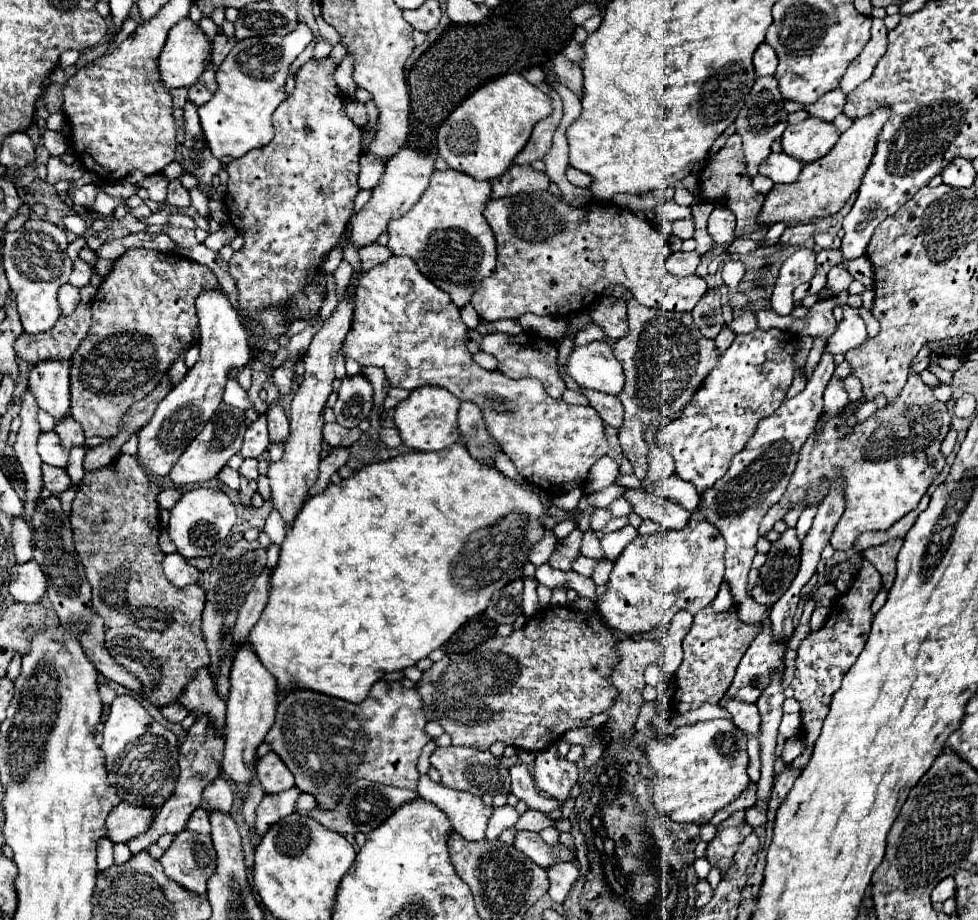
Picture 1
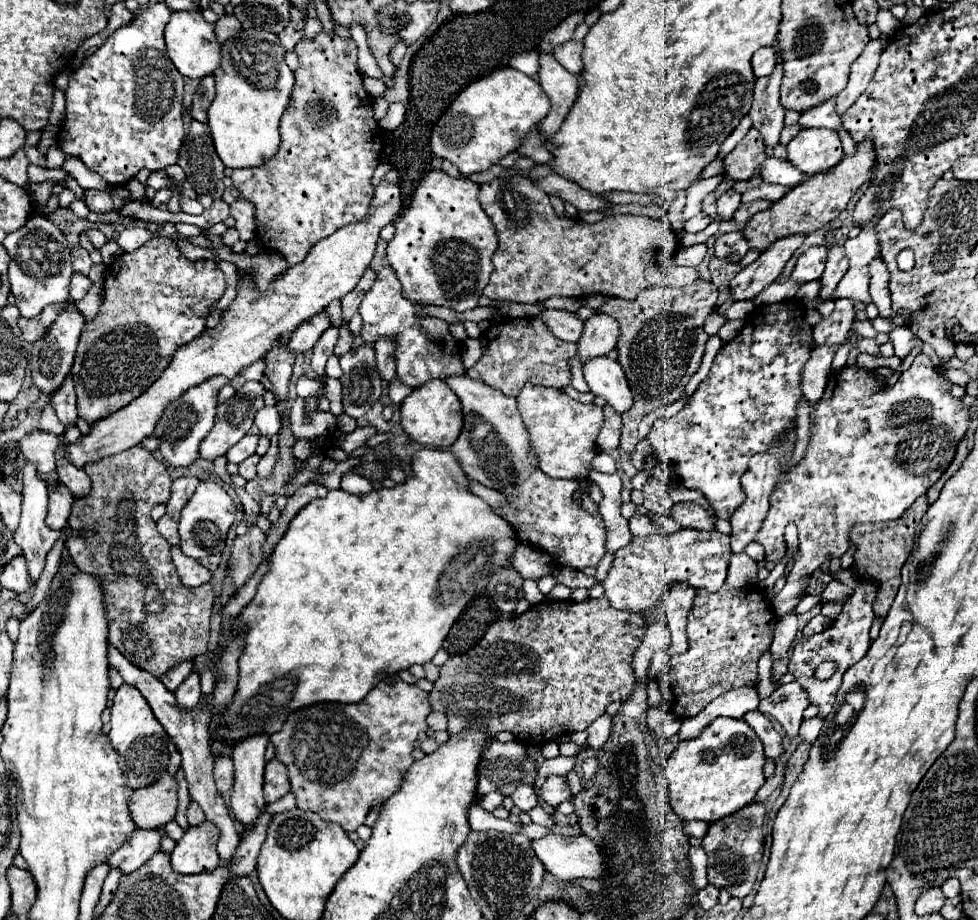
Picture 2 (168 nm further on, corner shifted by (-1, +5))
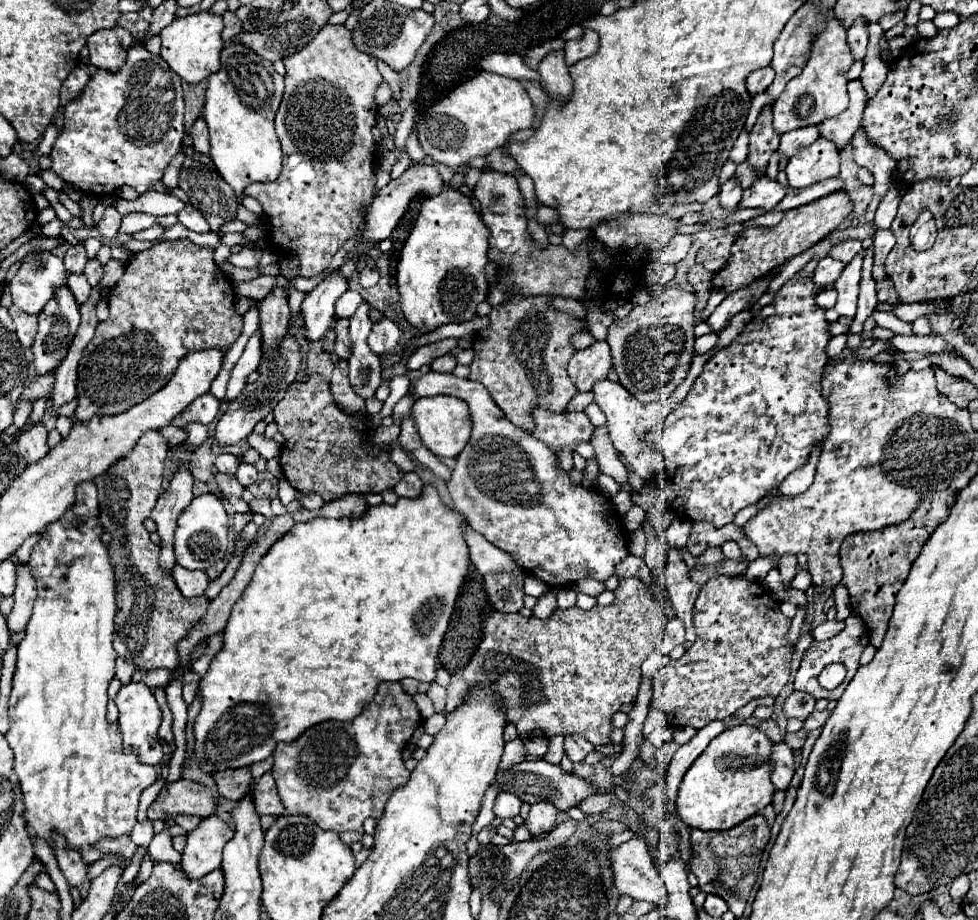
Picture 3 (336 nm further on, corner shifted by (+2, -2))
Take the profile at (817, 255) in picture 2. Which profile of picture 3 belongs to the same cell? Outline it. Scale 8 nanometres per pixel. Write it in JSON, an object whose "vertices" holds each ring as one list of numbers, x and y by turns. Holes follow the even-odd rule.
{"vertices":[[824,257,824,259,820,259,818,265,816,265,814,275,812,275,812,281,814,281,816,285,822,285,822,287,832,285,832,283,840,277,842,269,844,269,844,265,842,265,840,261,836,261,836,259,832,259,832,257]]}

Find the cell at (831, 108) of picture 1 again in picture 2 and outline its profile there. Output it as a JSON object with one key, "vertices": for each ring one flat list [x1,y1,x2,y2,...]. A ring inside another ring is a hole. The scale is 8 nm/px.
{"vertices":[[827,100,827,104,821,104,819,108,811,108,811,112,803,112,799,118,801,128,841,128,841,118,835,112,835,102]]}

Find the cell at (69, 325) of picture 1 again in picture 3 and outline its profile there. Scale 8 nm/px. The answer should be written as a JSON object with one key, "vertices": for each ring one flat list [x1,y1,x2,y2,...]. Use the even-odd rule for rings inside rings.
{"vertices":[[16,305,10,307,10,315,14,319,14,327,16,327,16,333,18,333,22,347,30,347,34,343,36,331,38,331,38,317,20,311]]}

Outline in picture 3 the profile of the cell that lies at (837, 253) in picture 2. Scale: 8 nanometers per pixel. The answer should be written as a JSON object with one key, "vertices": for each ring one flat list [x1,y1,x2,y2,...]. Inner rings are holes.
{"vertices":[[848,239,848,241,842,241,842,243,834,245,834,247,830,249,830,257,834,257,834,259,842,261,844,265,848,265,860,249,862,249,862,243,860,243,860,241]]}

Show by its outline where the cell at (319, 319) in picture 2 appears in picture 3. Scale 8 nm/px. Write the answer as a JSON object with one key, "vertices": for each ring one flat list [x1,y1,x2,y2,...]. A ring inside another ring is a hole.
{"vertices":[[340,275,324,279,314,291,310,291,302,303,304,337,314,343,324,337,334,321,334,303,348,289,348,281]]}

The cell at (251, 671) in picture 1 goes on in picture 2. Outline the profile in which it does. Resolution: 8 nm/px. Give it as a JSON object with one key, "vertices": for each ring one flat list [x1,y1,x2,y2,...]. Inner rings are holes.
{"vertices":[[253,736,251,740,243,740,233,746,231,760,235,764,235,784,233,784,233,794,231,794,231,810,237,822,243,826,241,834,245,834,249,828,253,828,253,824,257,824,257,818,265,808,265,800,263,800,265,758,263,756,265,756,267,742,269,742,267,736]]}

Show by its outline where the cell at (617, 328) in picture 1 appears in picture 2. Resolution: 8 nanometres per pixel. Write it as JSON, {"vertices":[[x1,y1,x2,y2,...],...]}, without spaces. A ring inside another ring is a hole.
{"vertices":[[593,316,585,322,583,336,577,342,577,358,581,364,595,356,607,356,619,338,619,324,615,324,609,316]]}

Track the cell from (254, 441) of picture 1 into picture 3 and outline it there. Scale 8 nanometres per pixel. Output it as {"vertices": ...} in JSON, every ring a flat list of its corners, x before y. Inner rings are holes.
{"vertices":[[220,453,218,459,216,459,218,471,220,471,220,473,228,473,228,475,234,475,236,469,240,467,240,463,242,463,242,457,230,455,230,453]]}

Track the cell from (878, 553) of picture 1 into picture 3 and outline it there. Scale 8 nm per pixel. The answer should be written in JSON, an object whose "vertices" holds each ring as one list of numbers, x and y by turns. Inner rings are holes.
{"vertices":[[940,491,928,499,922,499,918,509,904,523,896,527,886,527,884,531,848,535,848,539,844,539,840,547,840,565,844,569,842,583,848,587,852,611,864,619,870,643,874,647,880,647,884,639,896,593,906,581,912,561,920,555,922,543,936,529,936,525,948,517,948,507,954,501,954,495,956,491]]}

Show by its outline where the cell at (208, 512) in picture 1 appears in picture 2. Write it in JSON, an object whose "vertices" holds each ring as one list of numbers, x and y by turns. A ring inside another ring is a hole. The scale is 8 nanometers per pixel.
{"vertices":[[201,482,195,490,195,494,187,500,185,508,181,510,179,518,179,534,181,534,181,544,179,548,183,550,185,556,189,558,207,558,211,554,221,554,225,550,225,538,235,520,235,504,229,498,229,494,221,488,221,484,215,482]]}

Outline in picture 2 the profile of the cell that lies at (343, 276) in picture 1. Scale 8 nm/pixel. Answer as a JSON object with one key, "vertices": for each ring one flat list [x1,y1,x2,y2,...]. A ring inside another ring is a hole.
{"vertices":[[347,324,345,326,341,326,341,336,339,336,339,342,337,342,337,346,335,346,335,356,343,356,345,352,349,352,353,348,353,334,349,332,349,328,347,328]]}

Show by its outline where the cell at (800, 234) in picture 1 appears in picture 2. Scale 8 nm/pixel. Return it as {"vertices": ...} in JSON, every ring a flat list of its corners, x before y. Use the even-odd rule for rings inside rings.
{"vertices":[[787,236,783,240,777,240,763,252,753,264,743,268,731,282,731,300,741,302,741,300,755,300,757,294,765,286,769,286,785,268,787,260,793,256,793,252,803,244,805,236]]}

